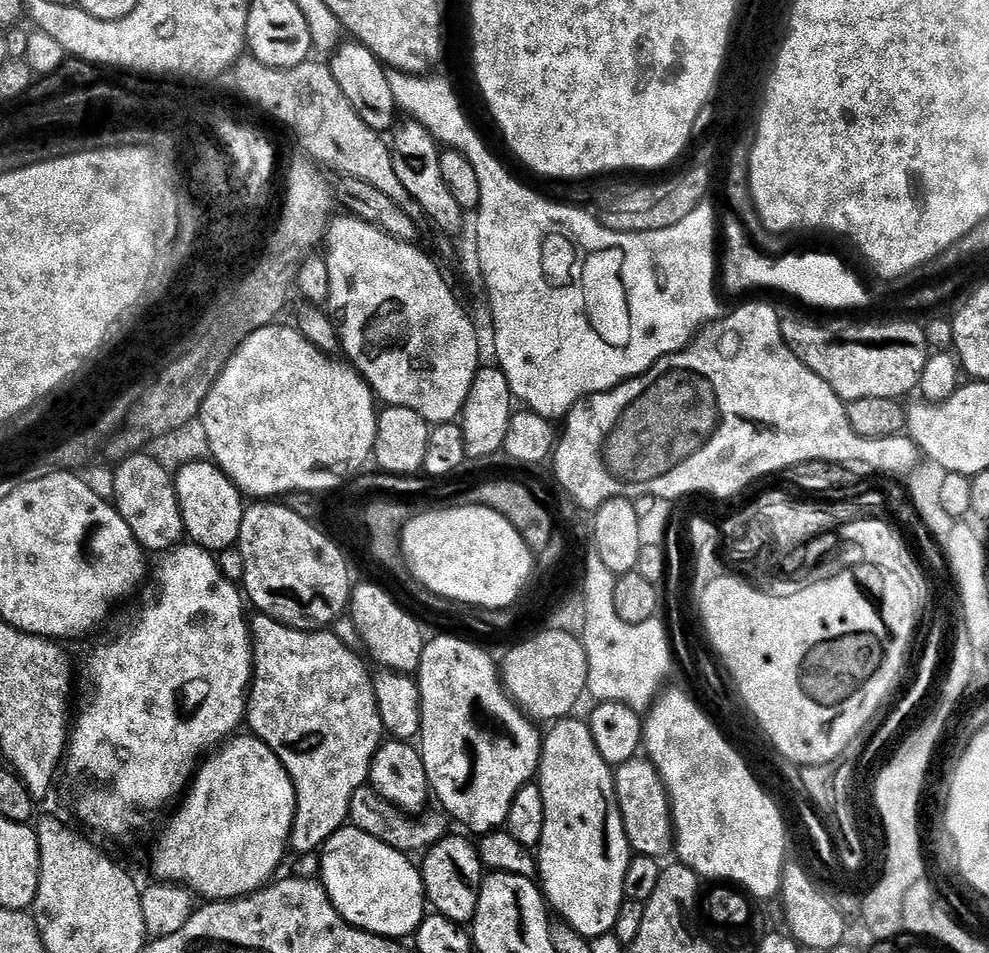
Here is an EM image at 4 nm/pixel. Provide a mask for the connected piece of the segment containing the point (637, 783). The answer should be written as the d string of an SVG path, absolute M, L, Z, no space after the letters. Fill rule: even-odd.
M633 758L619 765L615 773L616 793L629 842L639 855L663 858L674 848L674 819L668 789L664 787L659 770L647 758Z

